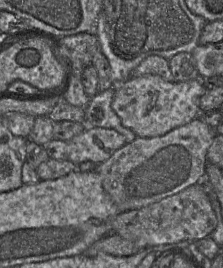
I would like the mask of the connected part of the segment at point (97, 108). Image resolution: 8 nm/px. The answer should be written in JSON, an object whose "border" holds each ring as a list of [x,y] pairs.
{"border":[[[111,88],[99,92],[95,97],[91,98],[89,104],[86,106],[86,127],[101,127],[114,129],[122,134],[127,143],[132,142],[137,138],[135,133],[126,128],[118,115],[112,108],[116,88]]]}

